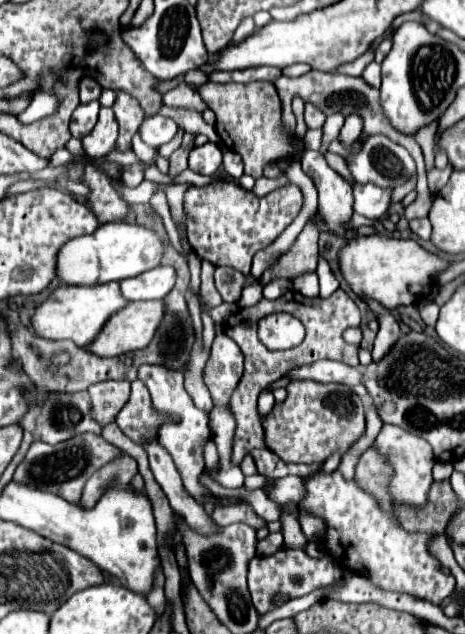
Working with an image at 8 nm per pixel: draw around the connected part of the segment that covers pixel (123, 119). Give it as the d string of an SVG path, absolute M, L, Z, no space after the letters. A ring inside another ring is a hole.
M116 90L116 102L112 106L116 120L120 124L120 136L118 136L118 150L128 150L132 136L138 132L138 126L144 120L144 110L140 102L130 96L124 90Z

